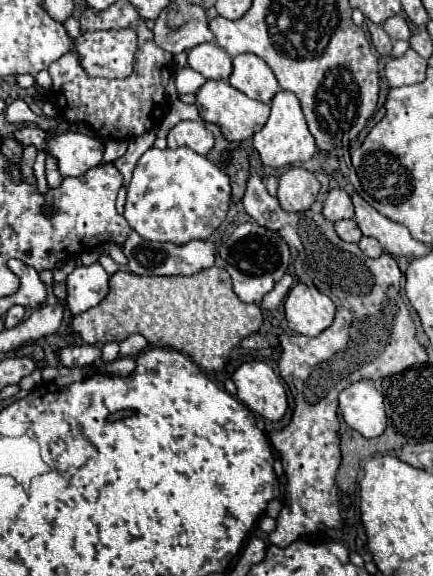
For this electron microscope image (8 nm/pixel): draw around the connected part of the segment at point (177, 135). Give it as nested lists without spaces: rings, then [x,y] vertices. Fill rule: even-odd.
[[[180,121],[176,127],[168,133],[168,147],[190,147],[192,151],[200,155],[208,155],[208,151],[214,147],[212,133],[198,121]]]

